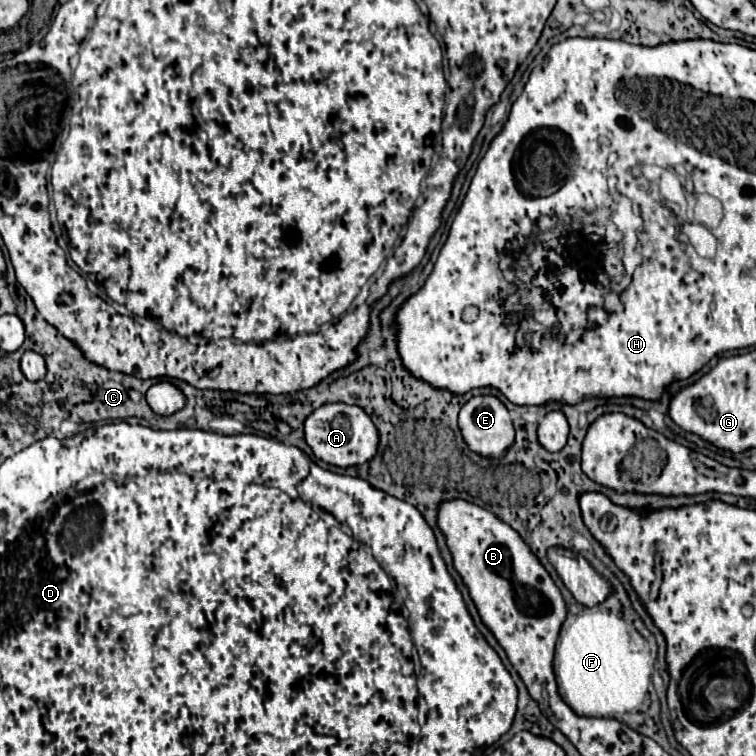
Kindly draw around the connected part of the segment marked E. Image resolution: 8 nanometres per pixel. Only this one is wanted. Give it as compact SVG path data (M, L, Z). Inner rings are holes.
M495 396L471 398L459 412L459 430L461 430L463 442L469 446L469 450L481 454L483 458L493 458L493 460L503 458L515 440L515 430L513 430L509 412Z

